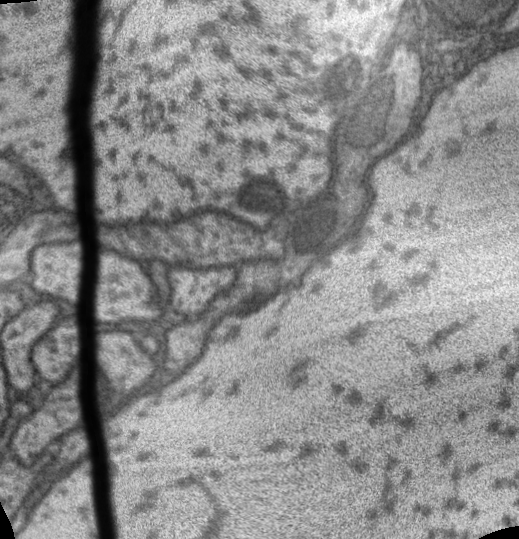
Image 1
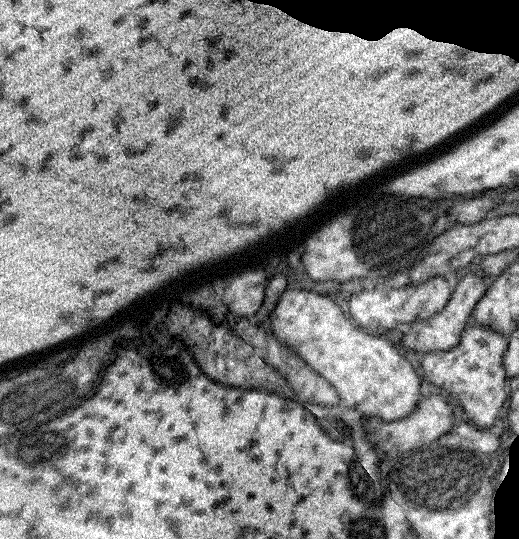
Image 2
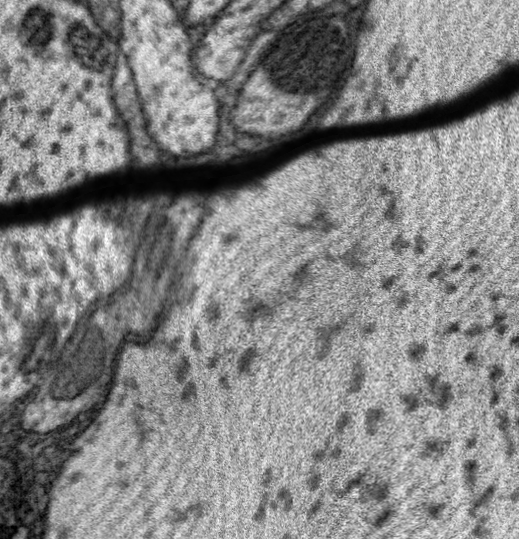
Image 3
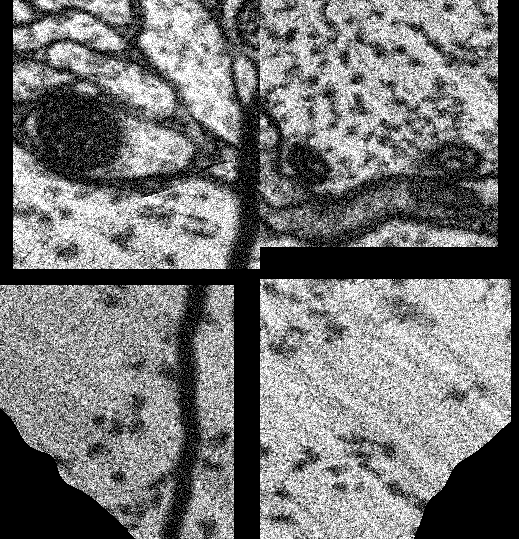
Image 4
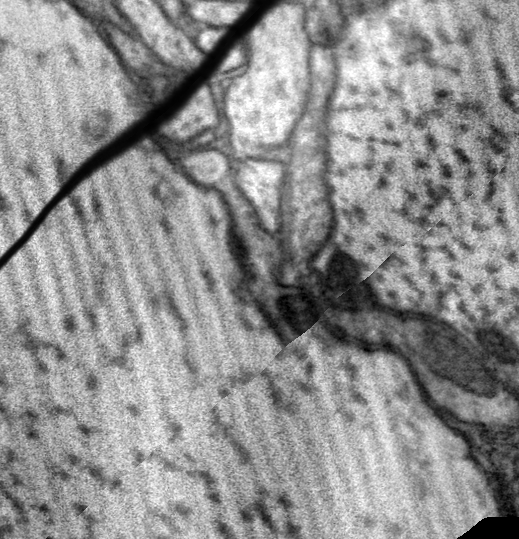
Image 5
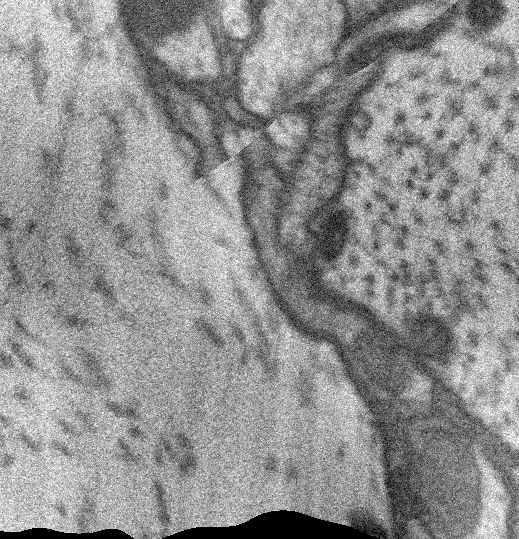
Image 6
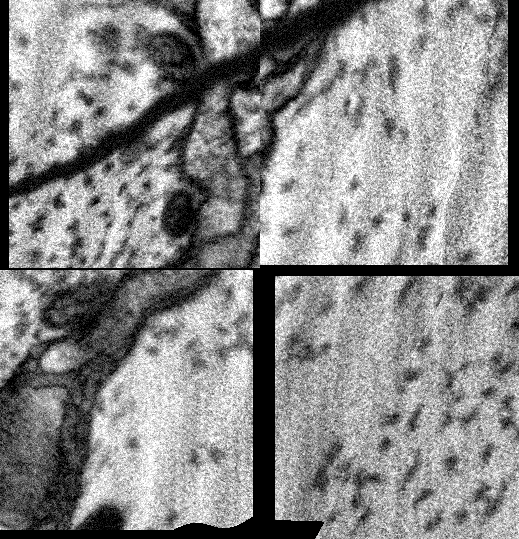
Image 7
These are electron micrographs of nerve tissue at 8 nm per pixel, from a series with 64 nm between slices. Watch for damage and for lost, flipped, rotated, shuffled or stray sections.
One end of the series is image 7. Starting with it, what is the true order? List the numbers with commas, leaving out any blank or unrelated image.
7, 4, 6, 2, 3, 1, 5

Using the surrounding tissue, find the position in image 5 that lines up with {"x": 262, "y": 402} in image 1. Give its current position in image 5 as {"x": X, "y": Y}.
{"x": 141, "y": 250}

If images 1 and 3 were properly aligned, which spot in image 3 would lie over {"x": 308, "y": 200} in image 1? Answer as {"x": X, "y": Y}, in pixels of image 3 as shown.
{"x": 126, "y": 252}

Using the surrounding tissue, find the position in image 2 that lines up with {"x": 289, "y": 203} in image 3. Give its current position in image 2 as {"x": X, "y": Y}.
{"x": 220, "y": 247}

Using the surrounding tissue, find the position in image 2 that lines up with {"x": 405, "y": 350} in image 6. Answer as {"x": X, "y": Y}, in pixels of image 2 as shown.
{"x": 41, "y": 419}

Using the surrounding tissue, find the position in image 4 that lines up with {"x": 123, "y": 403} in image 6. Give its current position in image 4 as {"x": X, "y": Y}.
{"x": 305, "y": 457}

